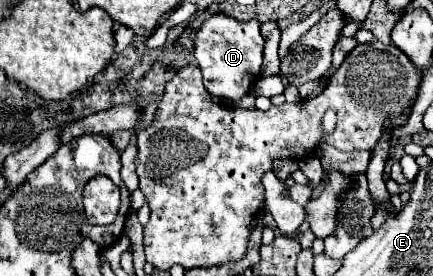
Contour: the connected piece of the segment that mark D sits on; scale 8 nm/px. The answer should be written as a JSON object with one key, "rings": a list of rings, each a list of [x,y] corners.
{"rings":[[[210,16],[196,34],[194,56],[202,70],[204,88],[218,98],[238,100],[250,94],[254,82],[260,76],[264,38],[260,34],[260,22],[238,22],[230,16]]]}

